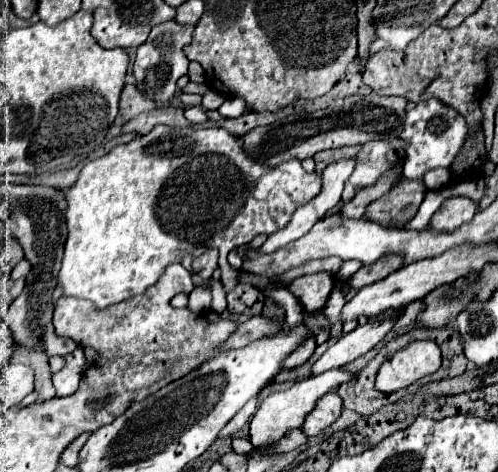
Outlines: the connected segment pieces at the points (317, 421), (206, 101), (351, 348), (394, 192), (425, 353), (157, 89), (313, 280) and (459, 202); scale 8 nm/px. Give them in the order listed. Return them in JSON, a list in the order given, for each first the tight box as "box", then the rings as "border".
[{"box":[301,391,343,435],"border":[[[335,391],[323,395],[317,401],[317,407],[305,417],[301,431],[305,435],[319,435],[323,429],[327,429],[331,423],[337,421],[337,417],[341,415],[341,409],[343,409],[343,401]]]},{"box":[201,91,225,109],"border":[[[207,91],[207,93],[203,95],[203,99],[201,99],[201,105],[203,105],[205,109],[219,109],[223,101],[225,101],[225,97],[223,97],[221,93],[217,93],[217,91]]]},{"box":[313,307,403,375],"border":[[[403,307],[397,311],[397,317],[393,319],[385,319],[385,321],[367,321],[365,325],[357,325],[357,329],[353,329],[351,333],[345,333],[335,345],[331,345],[327,349],[327,353],[321,355],[321,359],[313,365],[313,375],[319,375],[323,371],[329,369],[337,369],[343,367],[355,359],[359,359],[361,355],[365,355],[367,351],[371,351],[379,341],[385,339],[385,335],[393,329],[395,321],[399,319],[399,315],[403,313]]]},{"box":[365,179,427,227],"border":[[[401,179],[389,193],[385,193],[381,199],[373,201],[367,209],[365,219],[371,219],[383,227],[387,225],[405,225],[409,223],[415,213],[419,211],[419,205],[423,203],[427,193],[425,183],[417,183],[417,179],[407,181]]]},{"box":[375,341,441,395],"border":[[[413,341],[387,359],[375,379],[377,391],[389,395],[397,389],[409,387],[417,379],[435,373],[441,367],[441,349],[435,341]]]},{"box":[133,21,193,101],"border":[[[167,21],[155,25],[149,33],[149,39],[137,47],[137,57],[133,63],[133,75],[137,79],[137,89],[155,101],[169,101],[175,93],[175,83],[179,77],[187,75],[189,59],[185,57],[183,49],[191,43],[193,25],[179,25],[177,21]]]},{"box":[289,273,333,313],"border":[[[315,273],[315,275],[303,275],[297,277],[289,291],[301,301],[307,313],[321,311],[329,299],[329,293],[333,291],[333,275],[331,273]]]},{"box":[429,197,479,231],"border":[[[449,197],[433,215],[429,227],[437,231],[455,231],[457,227],[473,219],[477,207],[479,205],[469,197]]]}]

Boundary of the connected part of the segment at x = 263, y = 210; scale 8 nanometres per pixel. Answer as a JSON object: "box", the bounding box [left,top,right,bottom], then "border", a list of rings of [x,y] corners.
{"box":[59,125,321,309],"border":[[[157,125],[147,135],[135,137],[131,143],[119,145],[111,153],[107,153],[105,157],[99,157],[99,159],[87,163],[83,167],[77,183],[67,189],[65,197],[69,201],[69,207],[67,207],[69,237],[67,237],[67,243],[65,243],[63,265],[61,265],[61,271],[59,271],[59,283],[63,285],[63,295],[89,299],[99,309],[105,309],[105,307],[109,307],[113,303],[121,303],[121,301],[125,301],[125,299],[129,299],[133,295],[143,293],[147,287],[151,287],[161,277],[161,273],[165,271],[167,265],[181,263],[181,259],[185,255],[193,253],[195,249],[217,247],[223,253],[223,251],[231,251],[231,249],[241,247],[241,245],[249,245],[259,233],[273,235],[273,233],[277,233],[277,229],[281,231],[289,223],[289,219],[293,217],[295,209],[309,203],[319,191],[321,191],[321,173],[317,173],[317,171],[307,173],[301,167],[299,159],[285,161],[285,163],[281,163],[277,167],[265,167],[261,163],[253,163],[253,159],[249,159],[249,153],[239,143],[239,137],[231,135],[227,129],[205,127],[205,125],[191,125],[191,127],[183,127],[183,129],[173,129],[173,127],[167,127],[167,125]]]}

